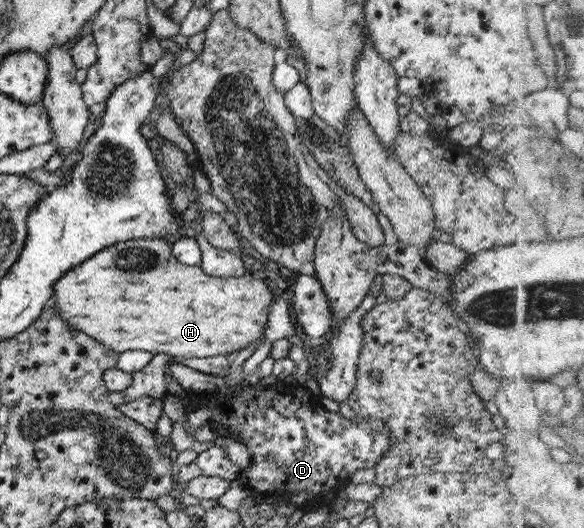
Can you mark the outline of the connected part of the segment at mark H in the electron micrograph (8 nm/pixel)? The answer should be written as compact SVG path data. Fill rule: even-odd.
M133 239L132 241L118 242L114 245L98 250L91 258L83 260L79 266L63 274L61 278L55 280L53 284L53 296L49 298L48 303L52 303L59 317L75 331L86 334L89 338L94 338L99 344L106 346L109 350L116 353L125 352L126 350L144 350L150 353L169 354L177 358L207 358L217 354L229 353L239 348L245 348L261 336L266 326L267 306L272 303L273 295L267 289L262 281L260 274L245 274L239 277L219 278L205 274L199 265L187 266L179 262L170 253L170 242L163 239Z

